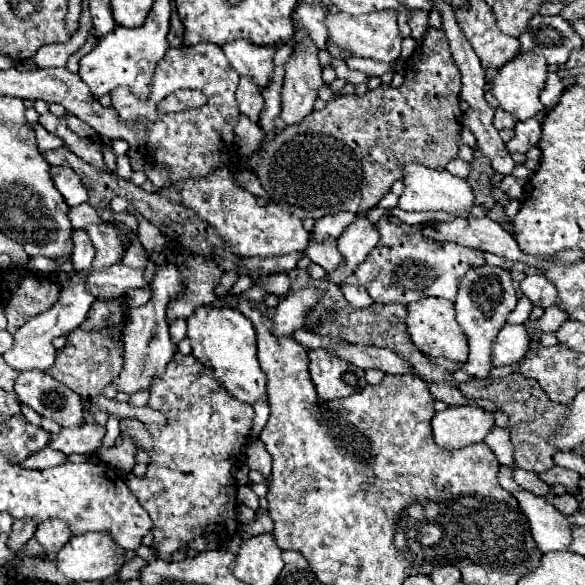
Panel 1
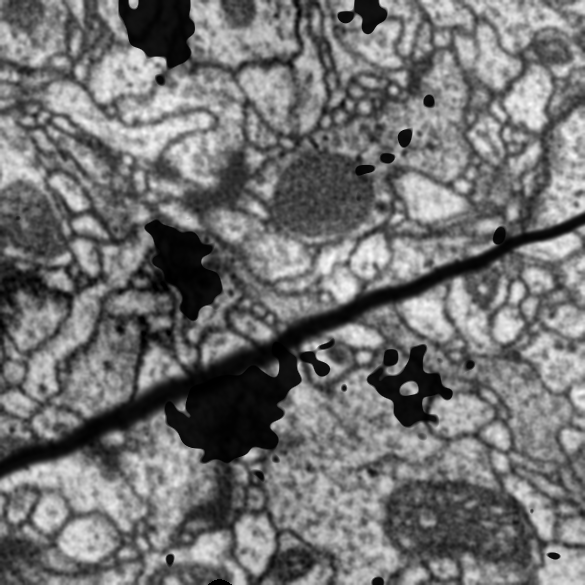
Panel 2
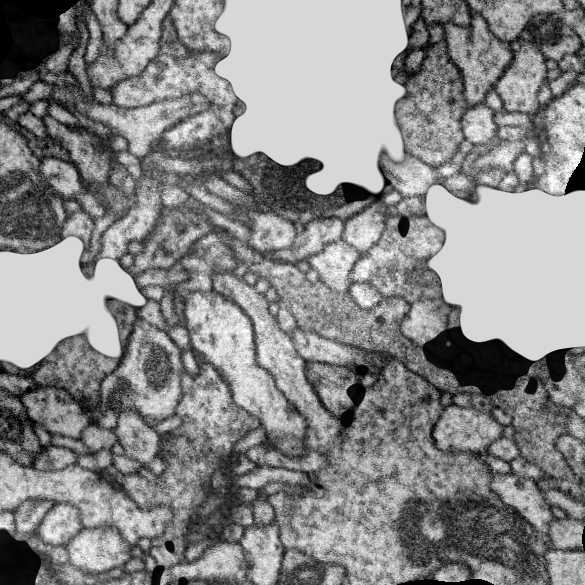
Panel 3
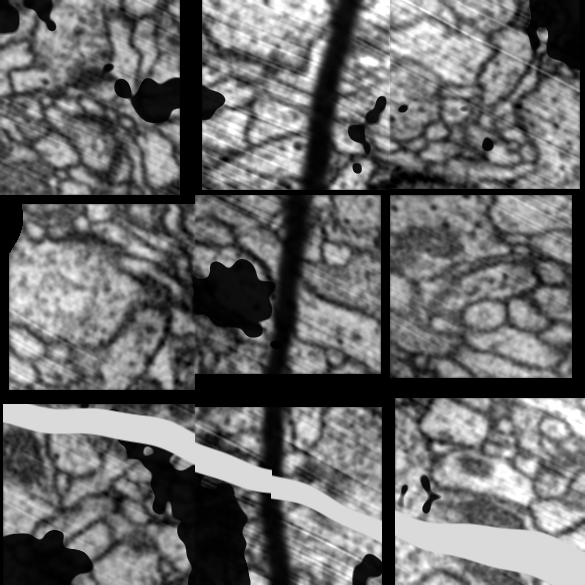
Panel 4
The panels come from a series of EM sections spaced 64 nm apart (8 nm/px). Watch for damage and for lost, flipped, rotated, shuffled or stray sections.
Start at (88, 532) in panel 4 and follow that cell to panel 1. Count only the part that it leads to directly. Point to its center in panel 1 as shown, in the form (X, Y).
(53, 536)

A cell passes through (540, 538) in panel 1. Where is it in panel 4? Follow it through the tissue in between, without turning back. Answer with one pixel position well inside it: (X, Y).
(465, 470)

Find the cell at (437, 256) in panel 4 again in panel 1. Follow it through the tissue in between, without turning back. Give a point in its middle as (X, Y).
(404, 267)

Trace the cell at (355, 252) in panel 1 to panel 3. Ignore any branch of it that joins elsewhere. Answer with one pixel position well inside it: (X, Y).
(364, 232)

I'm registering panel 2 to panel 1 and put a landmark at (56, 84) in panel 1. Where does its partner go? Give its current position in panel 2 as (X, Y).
(60, 94)

